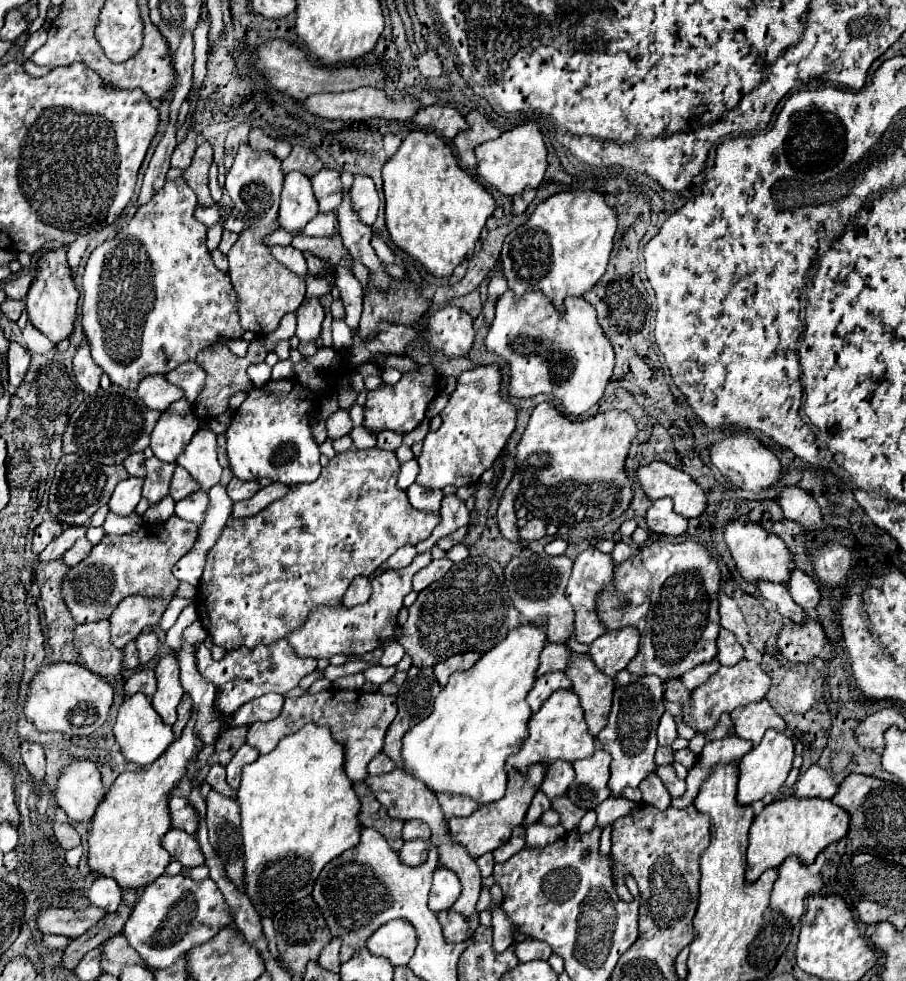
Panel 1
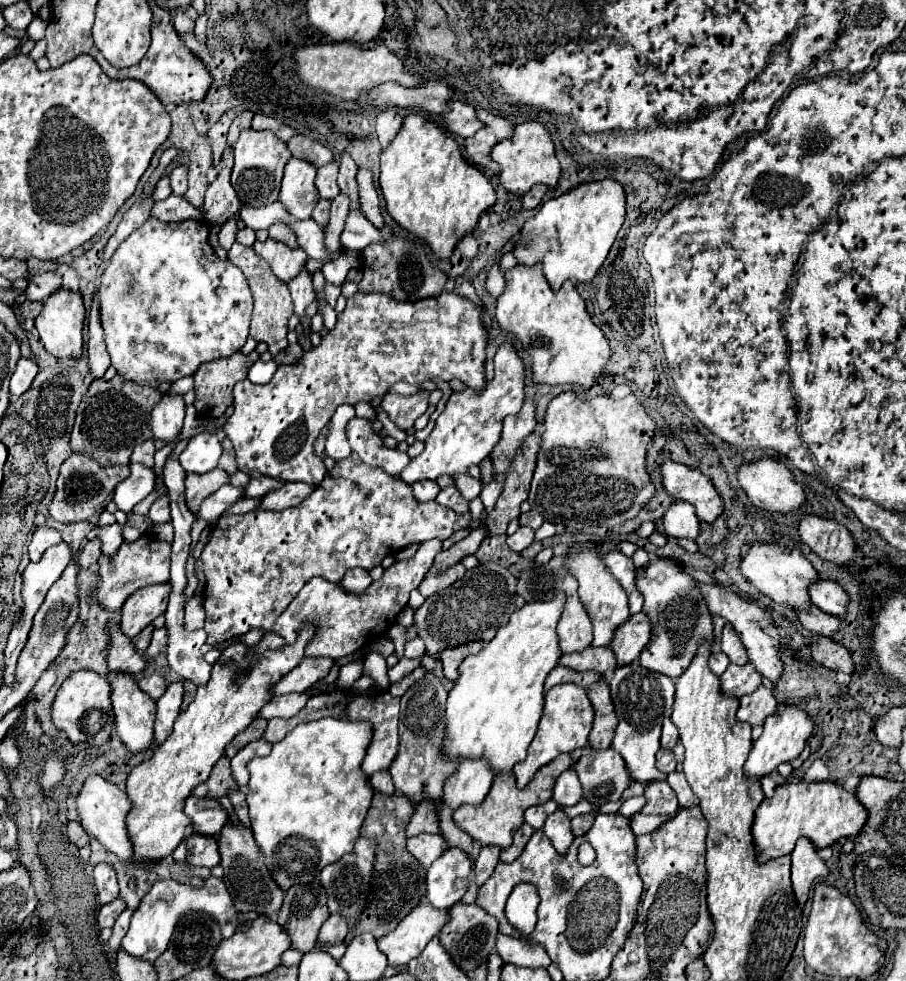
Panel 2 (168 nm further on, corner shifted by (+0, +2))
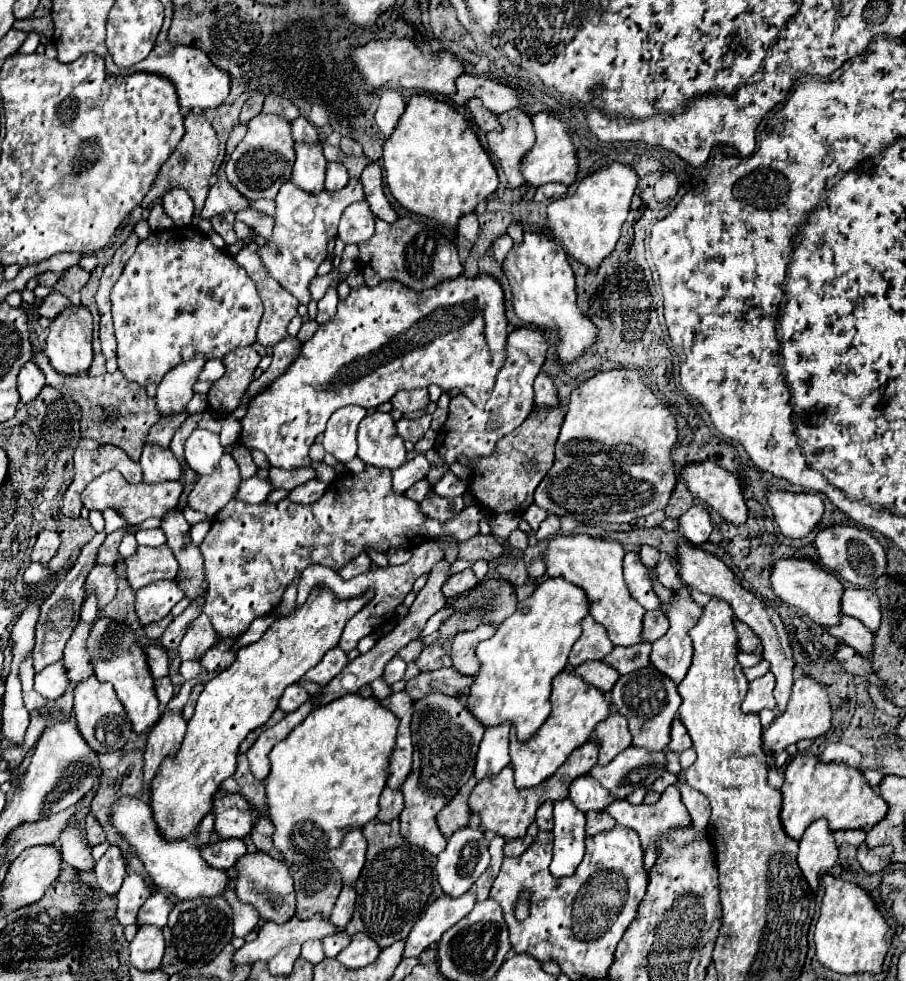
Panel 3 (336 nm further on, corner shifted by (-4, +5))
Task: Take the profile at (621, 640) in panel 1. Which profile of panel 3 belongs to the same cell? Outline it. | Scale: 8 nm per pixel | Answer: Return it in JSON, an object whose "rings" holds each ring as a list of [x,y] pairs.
{"rings":[[[661,609],[655,611],[647,611],[645,619],[643,619],[643,631],[645,631],[645,641],[653,643],[659,637],[663,637],[669,629],[669,621],[665,619],[665,613]]]}

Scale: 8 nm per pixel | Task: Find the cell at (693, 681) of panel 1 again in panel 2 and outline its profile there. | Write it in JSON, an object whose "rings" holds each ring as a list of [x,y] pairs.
{"rings":[[[713,650],[713,654],[709,656],[709,668],[715,670],[715,674],[723,674],[723,670],[729,666],[729,658],[721,652],[721,650]]]}

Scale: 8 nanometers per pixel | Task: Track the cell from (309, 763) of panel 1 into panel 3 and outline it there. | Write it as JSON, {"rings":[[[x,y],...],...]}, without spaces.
{"rings":[[[349,693],[323,707],[313,709],[303,723],[299,723],[285,741],[279,741],[269,753],[271,773],[265,781],[269,799],[269,817],[279,829],[275,847],[293,865],[311,863],[325,851],[341,845],[341,839],[353,827],[363,827],[379,813],[379,795],[389,777],[389,757],[395,749],[399,719],[381,705],[375,697]]]}

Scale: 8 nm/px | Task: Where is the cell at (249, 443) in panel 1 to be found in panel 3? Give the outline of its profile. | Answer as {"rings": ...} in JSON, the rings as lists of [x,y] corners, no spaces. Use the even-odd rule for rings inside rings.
{"rings":[[[459,275],[457,279],[445,279],[437,283],[437,287],[425,291],[413,291],[397,281],[381,281],[375,287],[361,285],[351,289],[351,293],[339,301],[335,317],[319,325],[317,333],[301,345],[301,353],[289,369],[251,399],[249,411],[241,419],[241,443],[247,449],[263,451],[271,467],[295,469],[309,465],[319,471],[321,481],[331,483],[335,479],[335,469],[311,461],[309,447],[315,437],[325,431],[325,423],[337,409],[345,405],[359,405],[363,409],[377,407],[401,389],[411,391],[429,385],[439,385],[443,391],[459,389],[477,407],[483,407],[491,397],[495,377],[505,363],[507,325],[505,295],[493,275]],[[487,327],[497,329],[497,363],[493,363],[493,353],[487,343]]]}

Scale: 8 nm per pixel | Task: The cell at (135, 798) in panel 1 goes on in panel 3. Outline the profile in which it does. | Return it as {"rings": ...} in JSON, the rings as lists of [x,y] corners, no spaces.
{"rings":[[[313,589],[301,607],[279,617],[257,643],[241,647],[237,659],[205,683],[179,753],[161,765],[153,781],[151,809],[167,839],[187,839],[193,835],[201,819],[213,809],[213,795],[221,783],[235,773],[237,751],[243,739],[273,715],[285,687],[297,683],[339,643],[345,623],[371,599],[371,589],[347,601],[337,599],[329,589]]]}

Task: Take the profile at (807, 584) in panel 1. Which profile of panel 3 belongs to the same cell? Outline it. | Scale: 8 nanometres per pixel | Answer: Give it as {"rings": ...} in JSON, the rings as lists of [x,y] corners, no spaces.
{"rings":[[[847,589],[845,601],[841,601],[841,609],[845,615],[859,619],[865,623],[873,633],[879,629],[881,623],[881,603],[875,591],[869,589]]]}

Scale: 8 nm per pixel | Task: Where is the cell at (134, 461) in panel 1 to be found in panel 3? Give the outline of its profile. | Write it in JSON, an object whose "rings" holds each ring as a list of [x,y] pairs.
{"rings":[[[181,411],[181,413],[173,415],[173,417],[161,417],[161,419],[153,425],[153,429],[149,431],[147,443],[157,443],[157,445],[161,445],[161,447],[169,447],[169,443],[171,443],[171,439],[173,439],[173,433],[175,433],[177,427],[185,421],[185,417],[187,417],[187,411]]]}

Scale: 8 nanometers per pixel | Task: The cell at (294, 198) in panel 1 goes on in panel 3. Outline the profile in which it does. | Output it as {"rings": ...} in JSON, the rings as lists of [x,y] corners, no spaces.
{"rings":[[[295,143],[295,151],[297,151],[297,159],[291,177],[293,183],[297,183],[297,187],[309,193],[321,191],[325,183],[325,165],[327,165],[321,143],[313,143],[313,145]]]}

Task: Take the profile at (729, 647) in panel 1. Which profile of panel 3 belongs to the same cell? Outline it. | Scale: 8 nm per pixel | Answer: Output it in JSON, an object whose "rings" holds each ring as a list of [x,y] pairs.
{"rings":[[[735,619],[735,629],[739,635],[739,649],[747,651],[747,653],[761,653],[761,641],[759,637],[753,633],[751,627],[747,627],[745,623],[741,623],[739,619]]]}

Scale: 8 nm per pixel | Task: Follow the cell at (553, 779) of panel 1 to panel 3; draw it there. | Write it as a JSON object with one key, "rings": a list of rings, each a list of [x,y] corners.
{"rings":[[[583,775],[571,783],[569,799],[575,803],[577,809],[587,813],[587,811],[605,811],[615,801],[615,795],[611,795],[591,775]]]}

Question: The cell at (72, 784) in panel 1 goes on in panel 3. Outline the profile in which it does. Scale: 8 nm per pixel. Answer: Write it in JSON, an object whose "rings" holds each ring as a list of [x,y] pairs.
{"rings":[[[121,797],[113,805],[113,825],[117,831],[123,833],[123,837],[131,843],[137,857],[143,861],[149,877],[159,889],[169,891],[179,901],[185,899],[203,899],[203,897],[219,897],[225,893],[225,889],[231,885],[231,879],[225,871],[213,869],[203,857],[197,845],[191,845],[187,839],[167,841],[153,819],[153,811],[147,803],[143,803],[137,797]]]}

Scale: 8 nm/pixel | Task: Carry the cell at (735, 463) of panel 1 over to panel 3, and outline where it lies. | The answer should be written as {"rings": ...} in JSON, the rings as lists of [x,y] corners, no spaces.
{"rings":[[[769,491],[769,505],[775,521],[787,539],[807,537],[823,517],[823,501],[815,493]]]}

